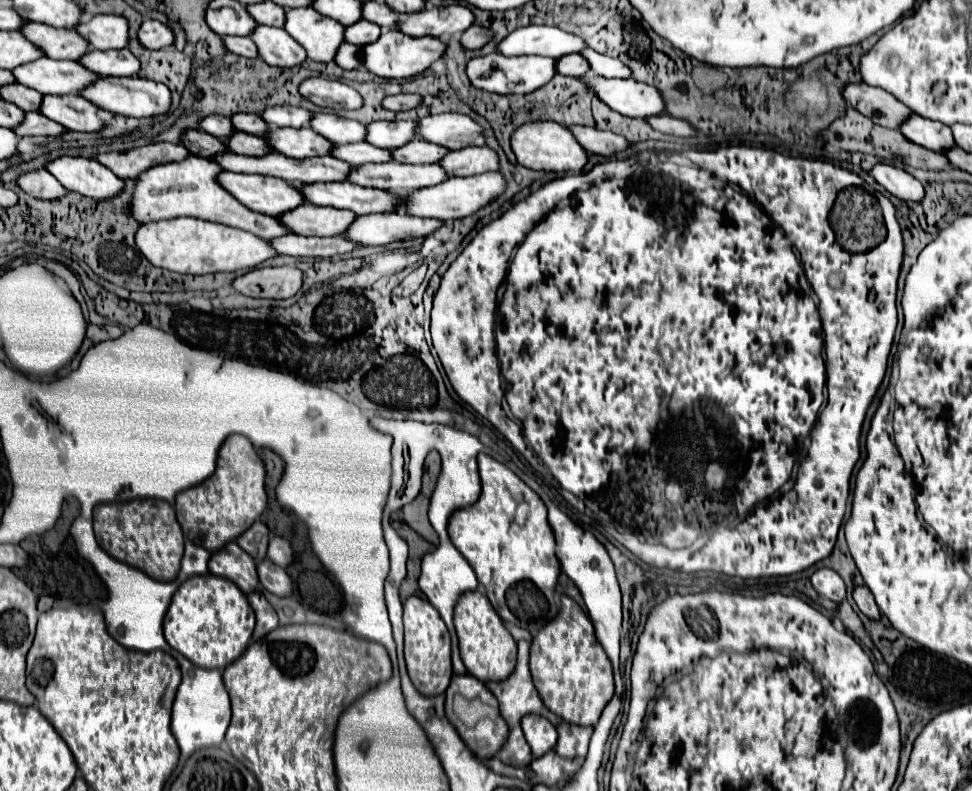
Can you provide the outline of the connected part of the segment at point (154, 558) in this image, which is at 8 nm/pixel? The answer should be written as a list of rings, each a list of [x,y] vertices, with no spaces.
[[[140,499],[126,503],[100,503],[94,507],[94,533],[100,547],[114,559],[138,567],[158,581],[176,579],[184,555],[184,535],[170,503],[160,499],[144,499],[144,507]]]

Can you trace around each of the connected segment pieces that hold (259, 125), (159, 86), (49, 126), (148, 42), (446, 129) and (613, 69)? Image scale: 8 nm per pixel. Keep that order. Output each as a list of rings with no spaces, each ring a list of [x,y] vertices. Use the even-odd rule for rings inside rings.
[[[238,113],[232,117],[232,123],[238,131],[250,133],[250,135],[260,135],[266,137],[266,133],[270,131],[270,125],[260,117],[260,115],[250,115],[250,113]]]
[[[100,77],[94,85],[80,91],[80,95],[92,101],[94,105],[98,105],[100,109],[106,109],[124,117],[136,117],[136,119],[164,115],[170,111],[170,105],[172,105],[170,89],[164,83],[156,83],[152,79],[142,79],[142,77]]]
[[[26,113],[26,119],[20,127],[14,129],[20,137],[24,135],[52,135],[58,137],[62,133],[66,133],[68,129],[64,125],[58,125],[56,121],[50,121],[46,117],[42,117],[42,113]]]
[[[146,19],[138,31],[138,39],[148,49],[162,49],[174,45],[174,31],[156,19]]]
[[[462,113],[428,115],[418,121],[418,137],[446,149],[464,149],[470,145],[486,145],[480,123]]]
[[[590,47],[582,51],[582,57],[588,59],[592,71],[596,71],[600,77],[606,77],[606,79],[630,79],[632,77],[630,67],[626,67],[622,61],[600,55]]]

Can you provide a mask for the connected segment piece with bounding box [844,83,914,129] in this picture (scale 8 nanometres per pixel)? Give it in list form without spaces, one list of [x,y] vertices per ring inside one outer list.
[[[866,83],[846,85],[844,97],[854,109],[858,109],[862,115],[866,115],[870,119],[876,113],[880,113],[880,115],[876,115],[876,123],[880,123],[882,127],[900,129],[902,121],[906,121],[906,117],[914,115],[914,111],[908,109],[902,101],[898,101],[894,95],[890,95],[888,91],[884,91],[880,87],[872,87]]]

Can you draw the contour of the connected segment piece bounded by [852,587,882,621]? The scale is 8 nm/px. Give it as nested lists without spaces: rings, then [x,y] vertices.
[[[856,587],[854,593],[852,593],[852,597],[854,597],[858,609],[860,609],[868,619],[878,621],[878,619],[882,617],[882,613],[880,613],[880,609],[878,609],[878,605],[876,605],[876,601],[874,601],[874,597],[872,597],[872,593],[870,593],[868,587]]]

